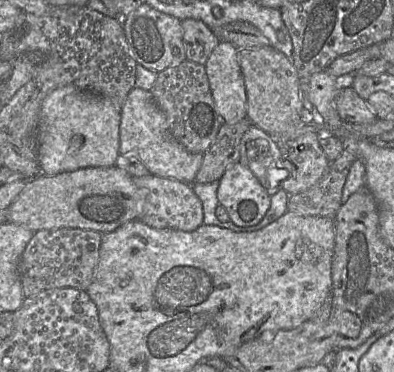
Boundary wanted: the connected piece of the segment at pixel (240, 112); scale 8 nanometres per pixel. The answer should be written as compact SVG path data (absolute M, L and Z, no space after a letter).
M220 41L211 52L205 70L218 115L223 123L246 118L246 91L238 62L238 49Z

